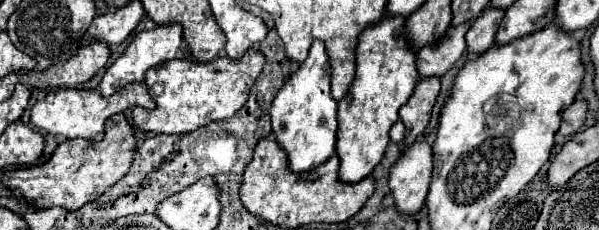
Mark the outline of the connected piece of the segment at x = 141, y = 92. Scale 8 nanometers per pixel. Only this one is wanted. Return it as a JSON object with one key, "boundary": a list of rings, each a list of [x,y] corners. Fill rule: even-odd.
{"boundary":[[[145,83],[125,85],[119,93],[113,93],[111,97],[101,97],[99,91],[87,91],[87,89],[57,89],[57,91],[49,91],[45,95],[45,99],[41,99],[33,105],[31,123],[53,135],[65,135],[67,139],[87,137],[87,139],[101,141],[105,121],[111,115],[133,109],[137,105],[145,107],[145,109],[155,109],[155,101],[149,97]]]}

